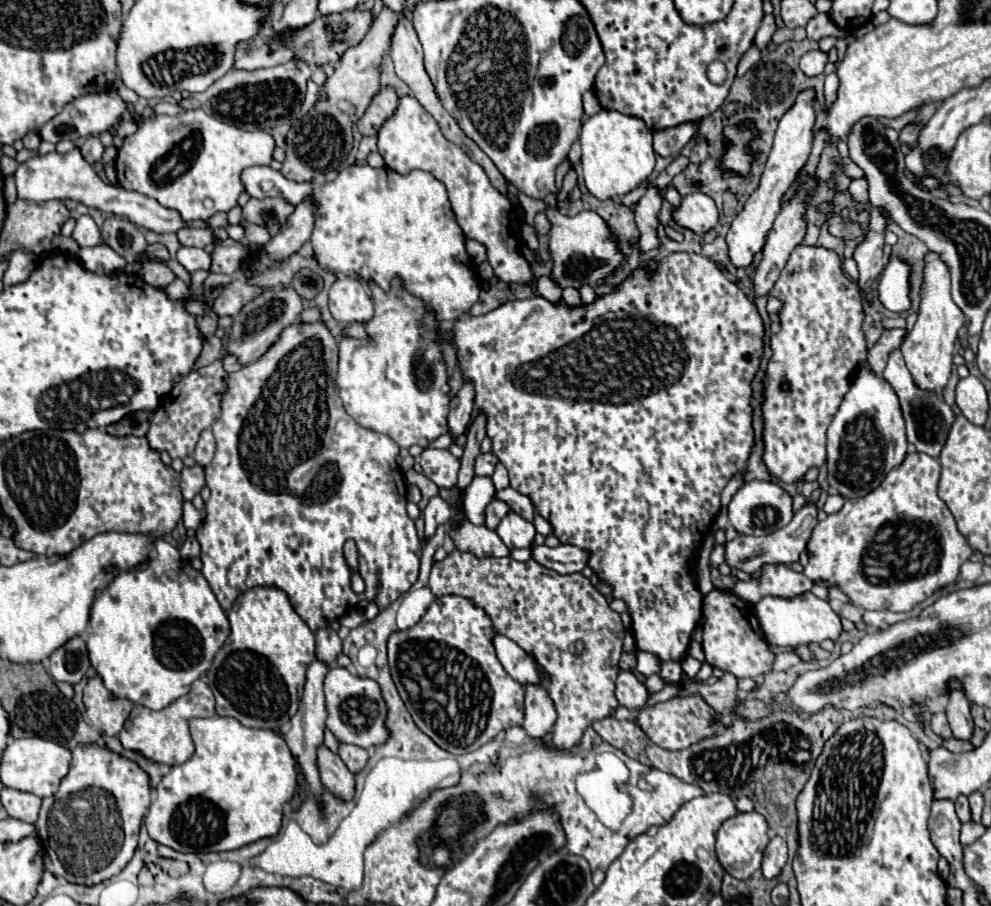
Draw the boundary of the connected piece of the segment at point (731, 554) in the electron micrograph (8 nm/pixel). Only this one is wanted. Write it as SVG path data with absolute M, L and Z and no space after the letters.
M806 504L802 510L798 510L794 514L790 524L784 526L782 530L778 530L778 532L772 532L772 534L760 536L760 538L744 536L744 534L736 536L734 540L724 544L726 564L732 570L744 570L746 574L758 574L762 570L762 566L766 566L766 564L792 564L792 562L798 562L800 554L806 552L808 540L812 538L812 528L818 524L816 512L818 510L816 510L814 504Z

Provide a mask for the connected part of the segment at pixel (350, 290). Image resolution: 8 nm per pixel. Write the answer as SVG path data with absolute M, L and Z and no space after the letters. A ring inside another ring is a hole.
M338 276L330 288L330 312L336 322L368 322L374 316L374 304L368 294L368 288L354 278Z

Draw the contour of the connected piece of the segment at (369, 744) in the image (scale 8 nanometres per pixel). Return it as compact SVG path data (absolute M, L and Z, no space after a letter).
M332 666L328 670L328 676L324 678L324 694L326 694L326 708L328 708L326 728L336 736L338 742L354 744L368 750L384 744L390 738L390 732L386 728L388 708L376 680L360 678L350 674L346 668Z

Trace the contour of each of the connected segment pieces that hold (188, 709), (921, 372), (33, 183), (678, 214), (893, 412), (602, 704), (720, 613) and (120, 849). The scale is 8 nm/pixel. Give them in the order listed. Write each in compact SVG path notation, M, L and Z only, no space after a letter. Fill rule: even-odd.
M196 680L192 684L192 690L186 696L178 698L176 702L172 702L164 710L154 712L154 710L144 708L144 706L134 706L130 712L130 718L126 720L118 738L126 750L140 752L144 758L152 760L154 764L176 766L176 764L184 764L184 760L188 760L194 752L188 720L194 716L210 718L214 714L216 714L214 712L214 696L212 696L208 684L202 680Z
M936 252L924 254L924 282L920 288L920 310L918 320L914 328L908 332L904 344L902 344L902 356L906 360L906 366L910 374L914 376L914 382L932 392L942 392L950 378L952 370L952 354L954 354L954 342L958 338L958 330L966 324L964 312L956 306L950 294L950 272L948 266L936 256Z
M74 148L72 152L58 154L50 152L46 156L34 156L26 162L22 162L14 174L16 188L18 188L18 198L22 200L32 200L32 202L44 202L44 200L66 200L72 198L76 202L82 202L86 206L104 210L108 214L124 216L136 226L154 230L154 232L178 232L178 228L184 228L184 222L178 212L162 208L156 200L138 194L138 192L128 192L124 188L114 188L104 184L94 168L82 158L80 150Z
M694 192L682 198L680 206L672 210L672 218L678 226L704 234L718 224L718 210L710 196Z
M860 366L832 424L828 426L826 480L830 488L846 500L868 496L868 492L882 484L892 468L898 468L904 462L904 456L906 432L898 396L884 378L872 374L866 366Z
M456 548L442 562L434 562L430 572L430 590L434 596L456 594L474 600L492 618L496 632L514 640L522 650L534 656L542 670L546 670L552 684L548 686L548 692L558 712L550 742L552 750L572 750L596 720L614 718L614 712L620 706L614 696L614 688L616 676L620 672L618 662L622 656L622 640L626 632L620 614L610 608L608 600L582 572L564 576L538 564L536 560L518 562L514 558L478 558L472 556L472 552L460 552Z
M712 590L704 598L704 618L706 622L702 648L706 654L706 662L724 672L732 672L736 678L756 678L770 672L774 654L768 650L752 604L736 598L732 592Z
M96 744L90 746L76 746L72 750L72 762L70 762L70 772L60 784L60 790L42 800L42 810L40 818L36 820L36 832L38 838L48 854L48 860L52 864L52 874L62 876L72 884L82 884L82 886L94 886L100 884L114 874L118 874L134 856L136 844L138 844L138 832L142 824L142 816L146 814L150 806L150 786L148 786L148 776L142 772L134 762L102 748ZM80 828L92 828L90 836L80 836Z

